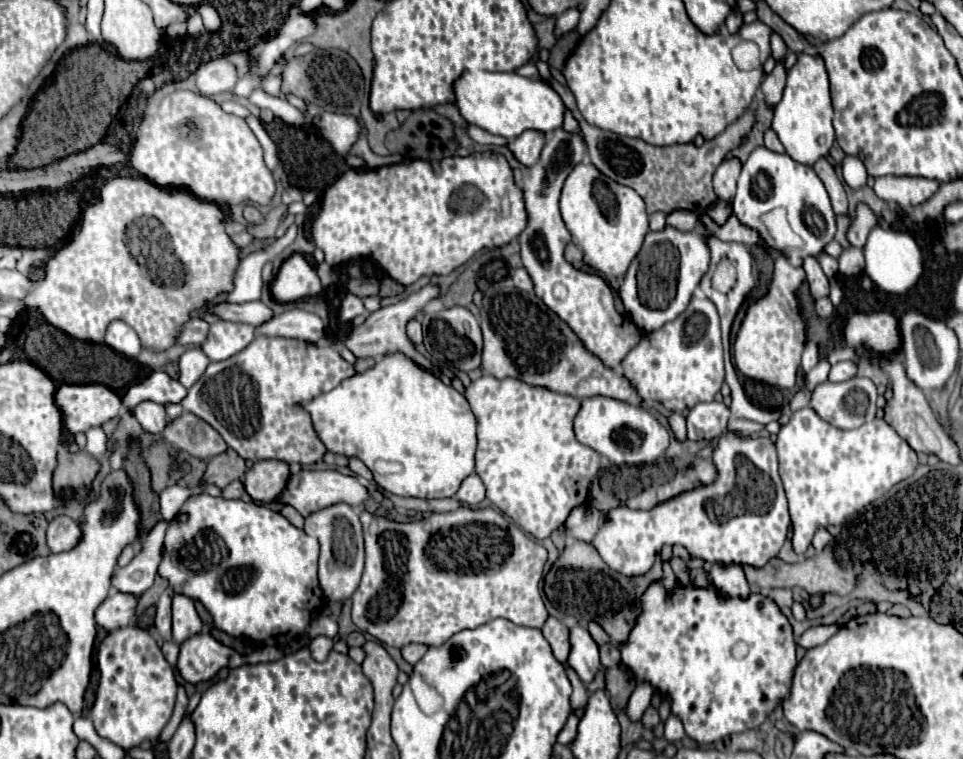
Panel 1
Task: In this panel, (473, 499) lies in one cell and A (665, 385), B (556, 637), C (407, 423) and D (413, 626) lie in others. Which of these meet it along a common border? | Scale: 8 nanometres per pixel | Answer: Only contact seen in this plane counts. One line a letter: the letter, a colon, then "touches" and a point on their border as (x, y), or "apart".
A: apart
B: apart
C: touches (461, 483)
D: touches (469, 506)

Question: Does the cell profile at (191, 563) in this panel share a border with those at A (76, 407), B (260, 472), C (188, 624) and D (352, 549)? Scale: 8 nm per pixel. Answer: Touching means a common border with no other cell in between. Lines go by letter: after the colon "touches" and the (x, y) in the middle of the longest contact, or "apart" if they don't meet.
A: apart
B: touches (259, 503)
C: touches (183, 594)
D: touches (317, 563)

